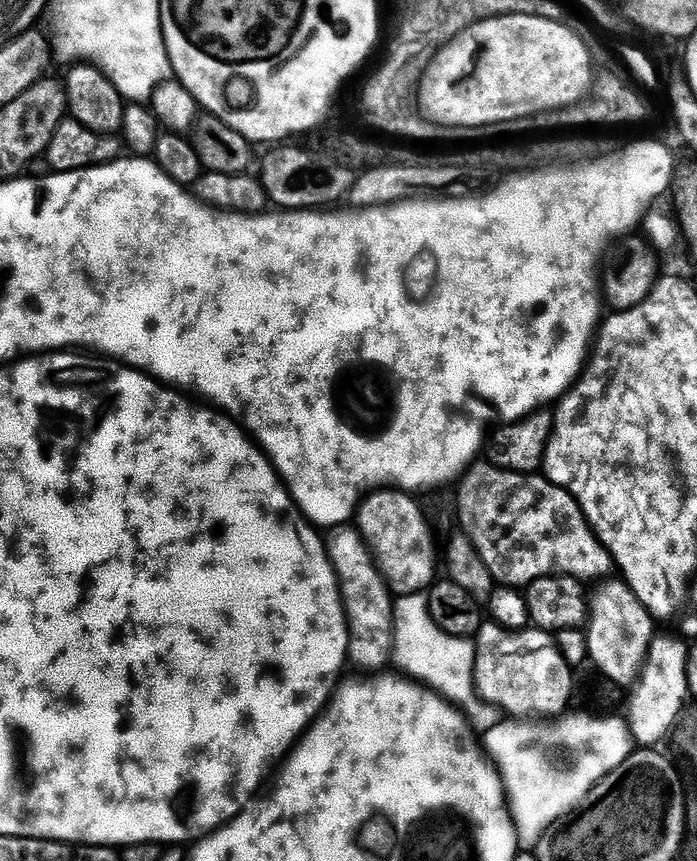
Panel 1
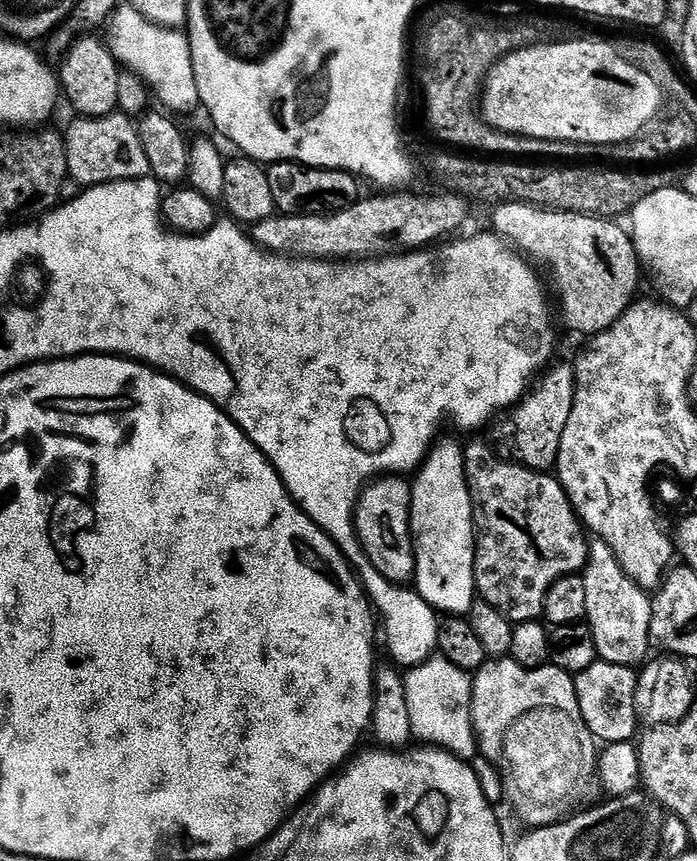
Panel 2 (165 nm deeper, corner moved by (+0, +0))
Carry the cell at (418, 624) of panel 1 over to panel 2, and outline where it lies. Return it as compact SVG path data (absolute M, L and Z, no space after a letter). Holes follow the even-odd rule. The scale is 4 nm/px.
M436 654L403 673L412 731L428 746L443 748L465 762L475 761L477 729L472 727L472 681L469 673Z

